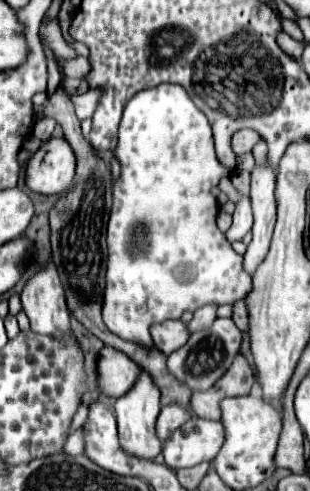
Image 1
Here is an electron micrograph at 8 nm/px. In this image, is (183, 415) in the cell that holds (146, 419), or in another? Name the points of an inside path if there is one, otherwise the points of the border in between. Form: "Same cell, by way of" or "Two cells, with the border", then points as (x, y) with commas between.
Two cells, with the border (161, 406), (161, 411), (158, 415), (158, 420), (156, 423), (156, 433), (163, 442)

